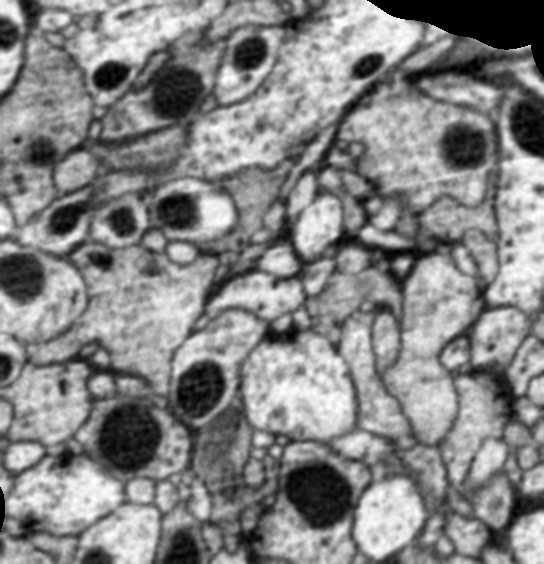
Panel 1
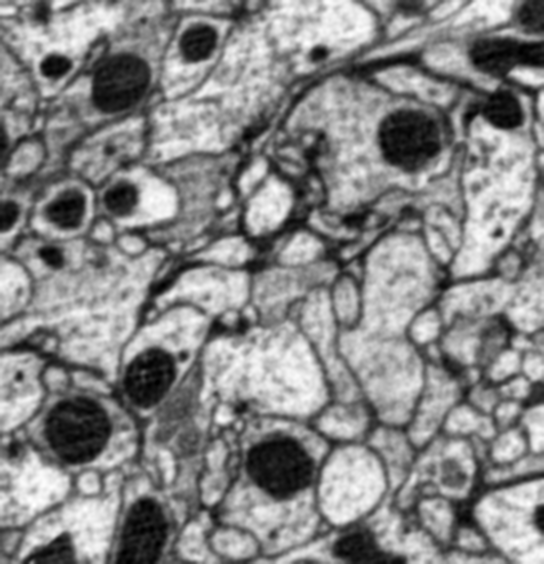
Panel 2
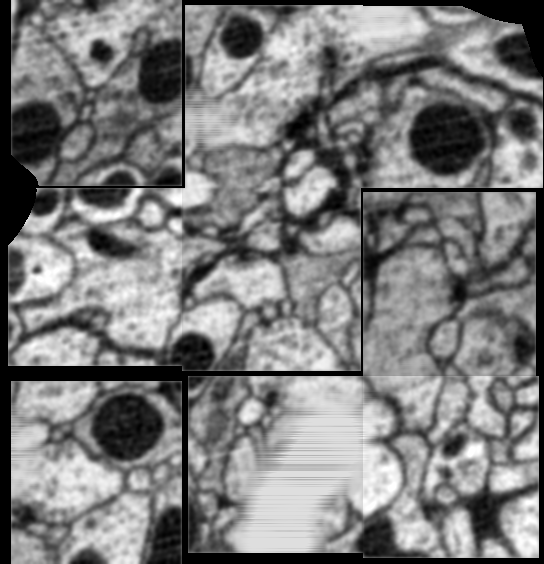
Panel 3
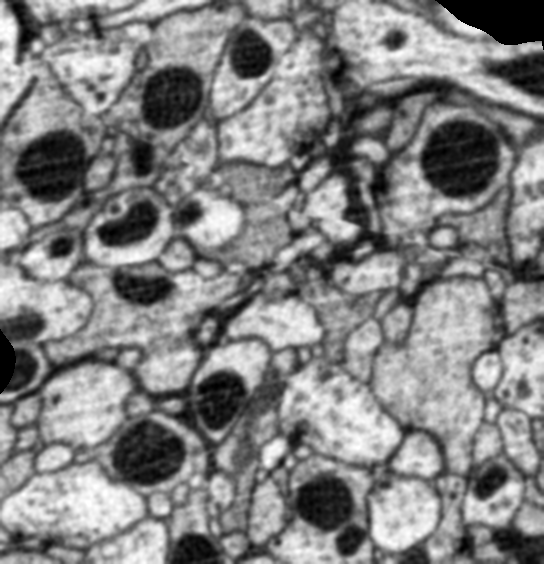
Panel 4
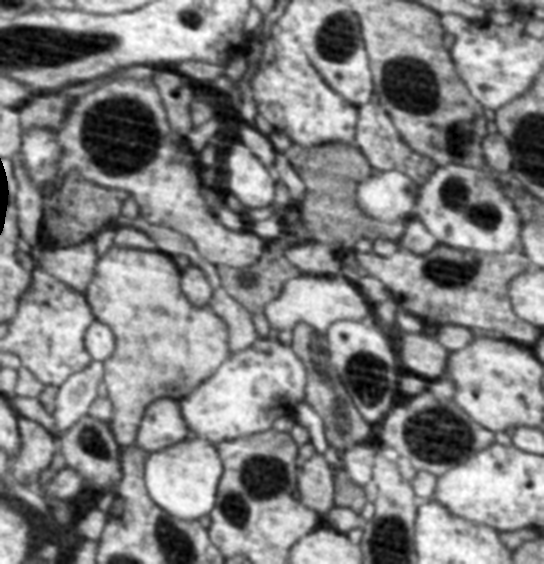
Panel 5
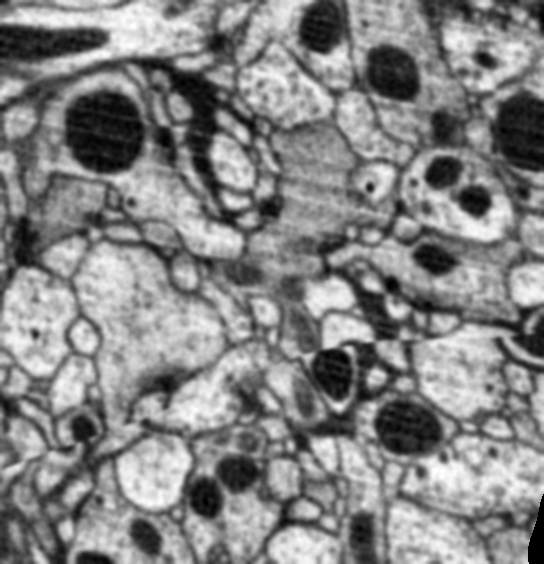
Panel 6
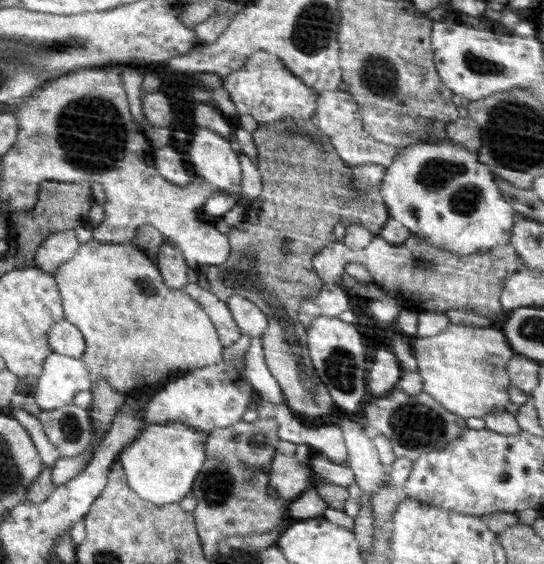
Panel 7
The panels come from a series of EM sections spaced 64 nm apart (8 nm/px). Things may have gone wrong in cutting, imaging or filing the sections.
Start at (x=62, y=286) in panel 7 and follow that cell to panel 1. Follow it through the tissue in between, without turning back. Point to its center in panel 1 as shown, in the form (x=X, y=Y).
(x=440, y=303)

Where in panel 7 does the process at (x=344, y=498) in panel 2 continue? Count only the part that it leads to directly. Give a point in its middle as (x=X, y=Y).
(x=159, y=466)

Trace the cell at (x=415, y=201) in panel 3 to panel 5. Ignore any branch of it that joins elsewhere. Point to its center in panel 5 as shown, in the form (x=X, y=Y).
(x=79, y=211)

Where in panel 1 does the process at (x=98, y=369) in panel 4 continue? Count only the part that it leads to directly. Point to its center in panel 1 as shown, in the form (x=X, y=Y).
(x=54, y=403)

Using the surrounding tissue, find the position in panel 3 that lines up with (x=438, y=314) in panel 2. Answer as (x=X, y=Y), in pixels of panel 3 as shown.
(x=450, y=326)

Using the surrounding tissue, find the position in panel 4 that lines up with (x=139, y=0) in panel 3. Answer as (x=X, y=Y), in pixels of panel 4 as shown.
(x=143, y=25)

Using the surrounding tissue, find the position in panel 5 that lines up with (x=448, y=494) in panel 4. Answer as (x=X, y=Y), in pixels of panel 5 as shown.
(x=139, y=464)

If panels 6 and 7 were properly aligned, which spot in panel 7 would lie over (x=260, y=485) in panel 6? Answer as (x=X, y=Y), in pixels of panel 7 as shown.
(x=272, y=482)

